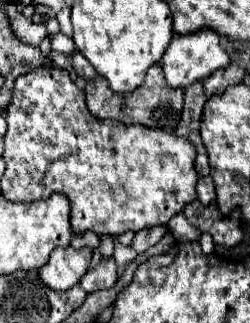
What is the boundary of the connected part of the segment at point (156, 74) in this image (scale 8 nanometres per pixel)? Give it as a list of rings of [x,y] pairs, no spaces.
[[[155,64],[147,70],[145,82],[135,92],[131,92],[129,98],[117,98],[117,95],[110,89],[108,81],[101,75],[88,81],[84,91],[87,108],[97,118],[115,118],[123,124],[141,124],[145,128],[175,132],[179,116],[181,116],[183,90],[179,92],[179,90],[173,90],[167,86],[161,64]]]

